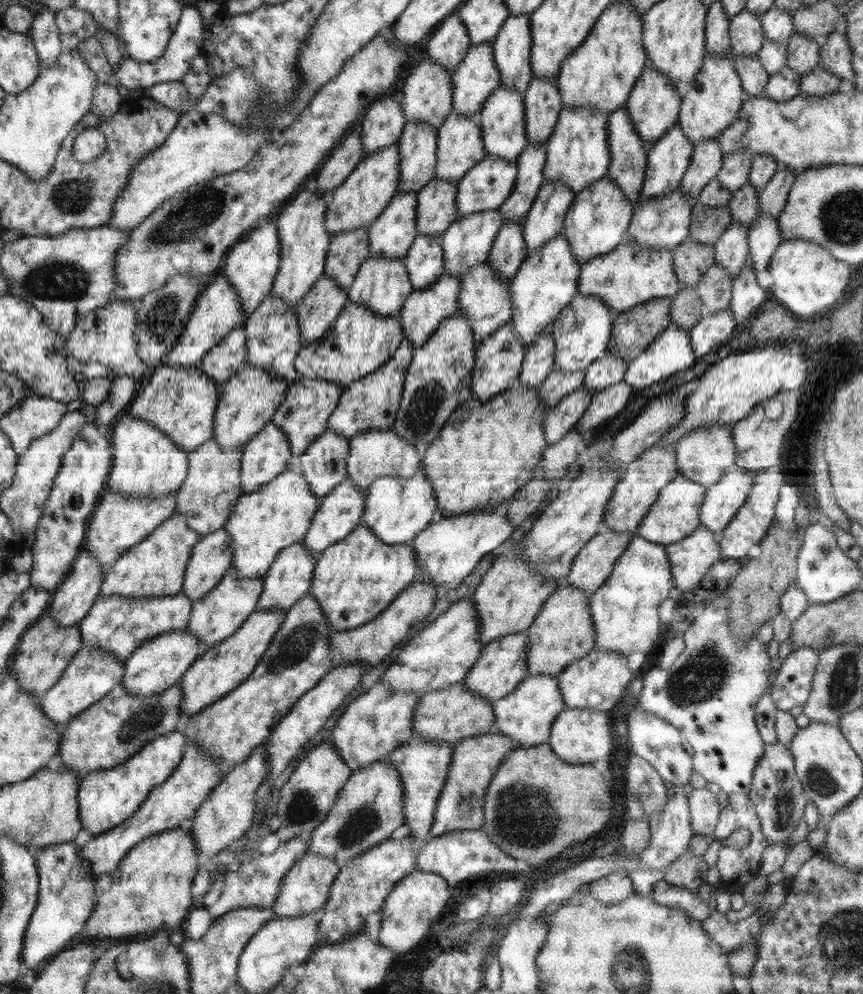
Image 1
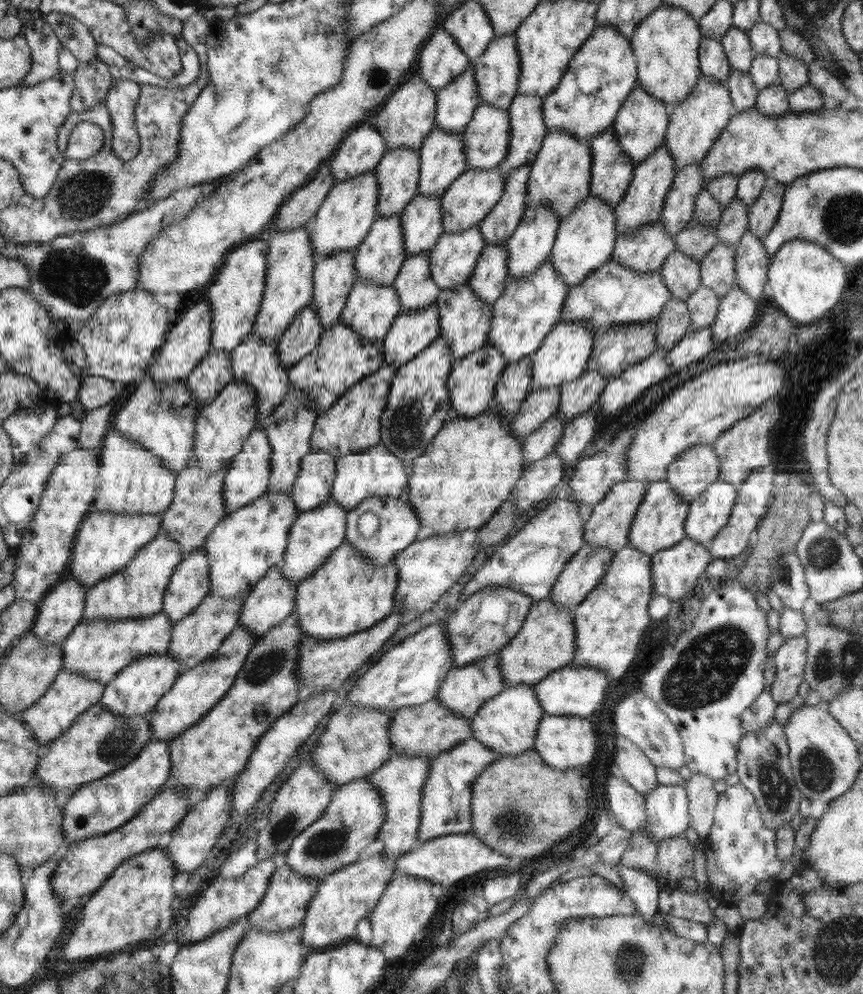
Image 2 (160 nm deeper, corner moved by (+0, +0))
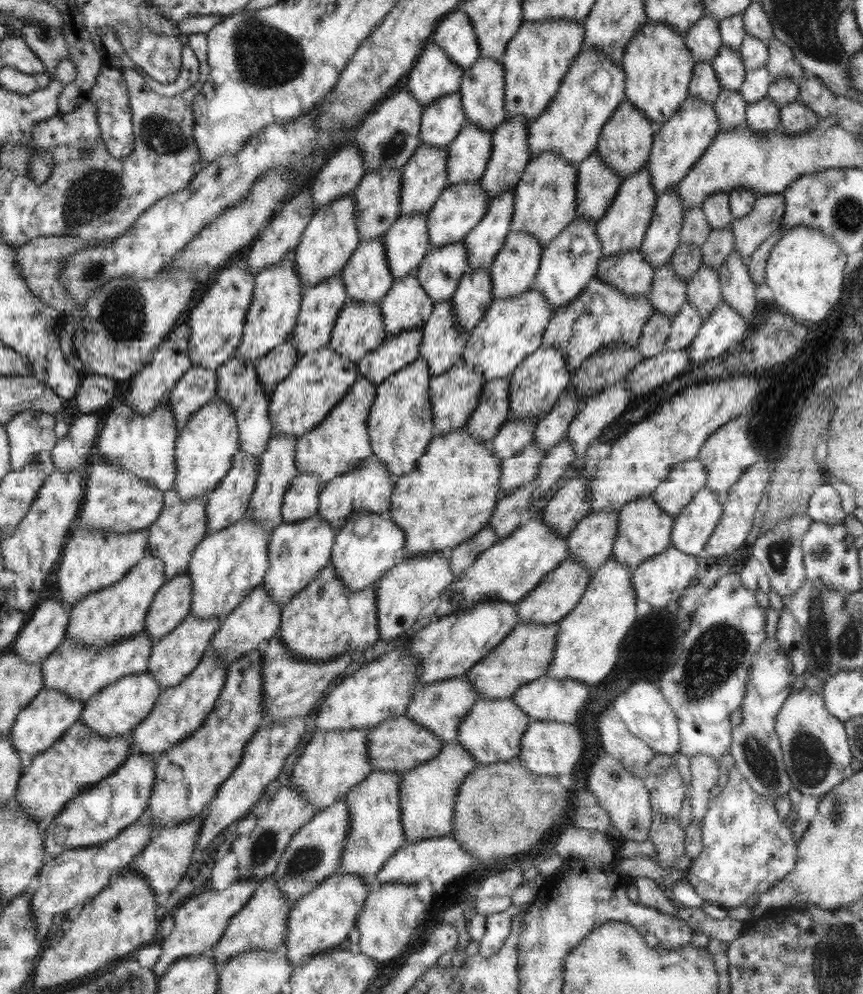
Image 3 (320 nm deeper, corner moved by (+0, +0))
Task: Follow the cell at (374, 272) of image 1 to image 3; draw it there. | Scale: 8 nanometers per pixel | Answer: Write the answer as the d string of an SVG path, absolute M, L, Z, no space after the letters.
M353 300L338 313L328 346L340 357L357 363L386 337L379 302Z

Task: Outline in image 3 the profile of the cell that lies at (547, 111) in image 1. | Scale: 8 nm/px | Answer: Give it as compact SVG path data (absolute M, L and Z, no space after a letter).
M517 114L516 116L508 116L493 130L492 157L488 159L485 173L479 179L483 191L490 201L495 196L516 186L516 183L522 178L528 161L532 158L528 144L527 124L529 122L530 120L527 120L523 114Z

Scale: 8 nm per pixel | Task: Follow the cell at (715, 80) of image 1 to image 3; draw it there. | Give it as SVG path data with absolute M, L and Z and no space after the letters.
M689 96L682 106L664 123L656 127L647 169L656 194L662 194L679 183L692 165L708 150L718 132L719 120L713 104Z

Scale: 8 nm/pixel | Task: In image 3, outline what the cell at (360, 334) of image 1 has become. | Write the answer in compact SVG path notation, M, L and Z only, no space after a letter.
M330 346L300 357L292 372L270 395L270 423L273 432L298 437L308 433L328 417L358 379L358 364L340 357Z

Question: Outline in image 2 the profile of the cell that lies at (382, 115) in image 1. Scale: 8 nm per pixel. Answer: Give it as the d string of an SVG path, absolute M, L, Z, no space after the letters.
M373 115L352 129L331 158L329 169L336 182L364 174L386 154L384 137L373 125Z

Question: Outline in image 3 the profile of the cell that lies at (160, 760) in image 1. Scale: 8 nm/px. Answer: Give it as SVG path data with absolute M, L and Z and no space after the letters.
M139 751L130 756L106 778L89 785L80 794L71 798L53 818L49 830L44 833L44 849L55 856L66 850L88 849L110 841L121 831L145 818L155 779L154 762L151 756Z

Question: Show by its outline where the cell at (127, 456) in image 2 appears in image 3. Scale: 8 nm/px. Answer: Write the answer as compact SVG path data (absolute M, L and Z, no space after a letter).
M95 447L88 456L84 470L84 502L76 518L75 527L126 534L148 528L160 516L164 506L164 493L146 483L143 478L112 466Z

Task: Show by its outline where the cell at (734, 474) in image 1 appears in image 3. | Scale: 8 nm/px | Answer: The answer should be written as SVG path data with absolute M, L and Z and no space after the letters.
M703 487L680 514L675 516L671 546L680 549L684 554L704 555L707 540L720 520L722 504L716 493Z

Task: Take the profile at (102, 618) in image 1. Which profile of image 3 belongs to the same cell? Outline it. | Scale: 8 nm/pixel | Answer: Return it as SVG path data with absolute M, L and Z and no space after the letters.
M143 631L131 636L131 638L125 638L104 647L77 644L77 642L65 638L41 661L43 688L53 688L62 694L85 702L121 678L145 672L153 644L154 642L150 641L150 635Z

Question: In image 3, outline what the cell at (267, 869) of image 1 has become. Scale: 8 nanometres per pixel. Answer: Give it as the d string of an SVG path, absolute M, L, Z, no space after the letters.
M237 879L224 892L214 892L214 890L204 892L204 894L188 900L182 908L178 908L174 914L172 934L168 938L164 938L164 942L160 942L162 953L153 968L158 978L162 977L166 973L166 969L179 960L179 957L210 953L214 945L222 938L234 913L240 912L248 904L257 884L258 882L253 880Z

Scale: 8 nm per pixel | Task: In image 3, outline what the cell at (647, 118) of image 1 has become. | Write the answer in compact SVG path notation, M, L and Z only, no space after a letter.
M627 101L613 110L612 116L602 127L597 148L594 154L598 155L610 168L625 179L647 166L649 154L652 152L652 141L657 129L641 110Z

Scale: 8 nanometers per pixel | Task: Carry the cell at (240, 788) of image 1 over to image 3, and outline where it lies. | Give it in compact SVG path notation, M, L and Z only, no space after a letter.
M203 815L197 816L189 822L181 822L180 825L174 823L162 827L160 834L150 841L142 850L142 854L136 856L129 865L130 869L136 869L147 880L156 895L174 891L191 866L192 854L196 849L200 830L202 830L202 819Z

